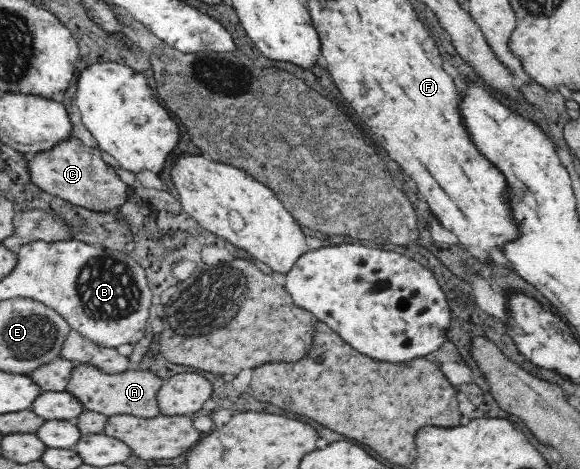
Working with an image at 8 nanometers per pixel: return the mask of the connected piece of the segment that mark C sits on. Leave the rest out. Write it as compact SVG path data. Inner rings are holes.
M70 136L67 140L57 143L54 149L28 155L27 170L32 183L40 189L86 209L109 211L114 207L120 207L127 200L127 185L120 179L116 169L102 160L102 150L85 145L78 137Z

